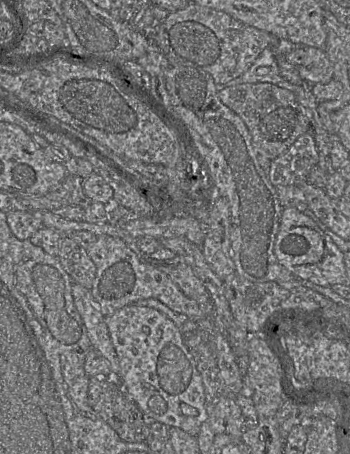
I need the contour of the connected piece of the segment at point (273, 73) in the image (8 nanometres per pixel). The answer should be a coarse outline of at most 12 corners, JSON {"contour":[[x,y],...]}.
{"contour":[[265,48],[240,77],[216,85],[218,92],[244,83],[271,83],[293,93],[280,75],[276,54]]}

